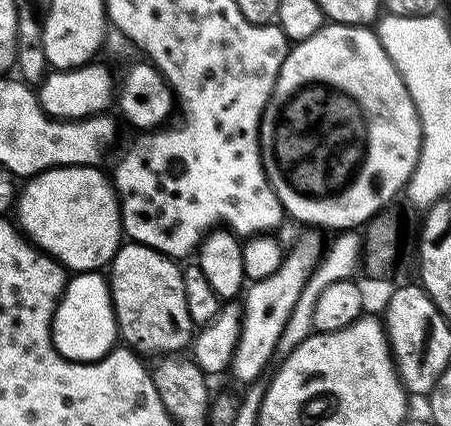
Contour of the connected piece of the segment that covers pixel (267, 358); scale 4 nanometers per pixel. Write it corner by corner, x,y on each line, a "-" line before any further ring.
307,229
307,234
302,234
294,242
294,247
285,251
282,263
270,276
258,281
251,281
245,287
242,308
242,331
240,340
234,349
234,358
230,362
229,373
243,384
257,383
265,372
266,365
276,358
277,342
289,317
292,316
300,294
304,291
306,282
312,277
324,253
324,242
317,229

